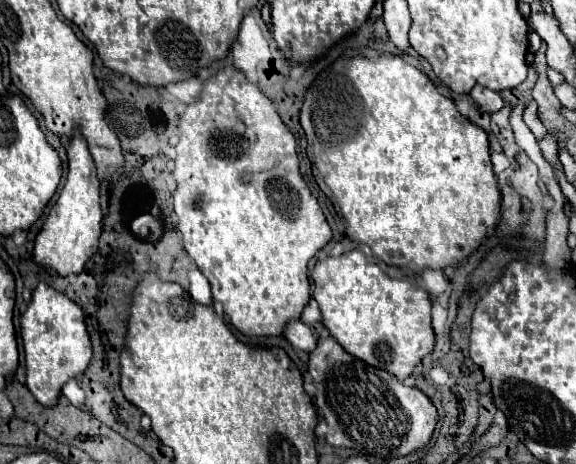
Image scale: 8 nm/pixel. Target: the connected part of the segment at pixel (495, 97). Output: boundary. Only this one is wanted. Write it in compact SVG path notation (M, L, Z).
M475 86L471 92L469 92L471 100L477 104L479 112L487 112L487 114L493 114L497 110L503 108L503 100L497 92L489 90L489 88L481 88L481 86Z

